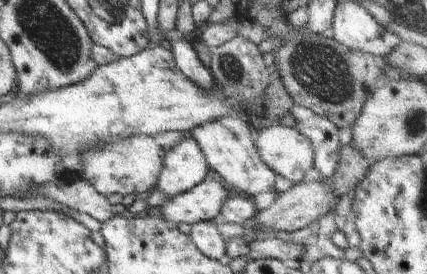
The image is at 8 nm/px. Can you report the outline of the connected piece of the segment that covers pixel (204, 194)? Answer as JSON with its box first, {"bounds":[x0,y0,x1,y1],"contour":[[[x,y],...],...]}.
{"bounds":[163,177,233,224],"contour":[[[206,177],[193,189],[176,195],[163,205],[163,218],[179,223],[196,224],[197,222],[220,220],[223,202],[233,191],[224,183]]]}

